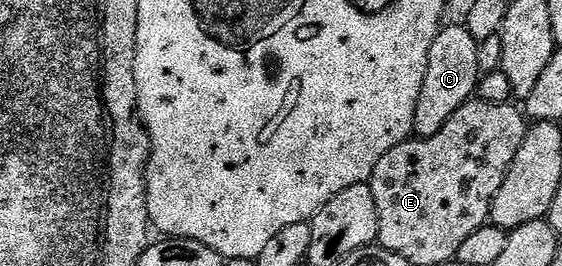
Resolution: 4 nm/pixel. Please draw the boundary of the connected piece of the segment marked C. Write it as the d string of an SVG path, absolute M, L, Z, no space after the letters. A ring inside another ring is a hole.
M463 25L457 27L442 26L435 41L431 45L431 53L427 57L427 77L423 77L423 93L419 93L419 105L415 105L415 121L413 135L418 139L435 137L465 103L470 102L478 94L483 74L479 67L479 44L471 37L469 30Z

